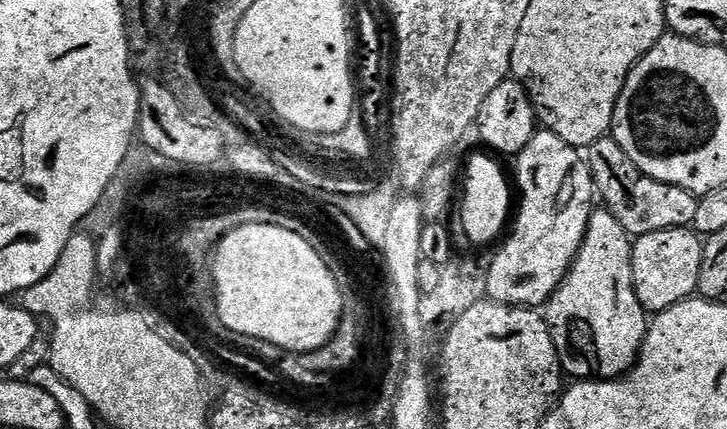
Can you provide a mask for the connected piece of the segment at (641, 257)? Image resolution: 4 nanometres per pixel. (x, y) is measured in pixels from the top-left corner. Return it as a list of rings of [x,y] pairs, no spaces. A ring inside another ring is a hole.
[[[691,227],[654,230],[654,234],[635,237],[632,246],[634,290],[644,311],[659,314],[689,299],[699,289],[703,257],[704,244]]]

